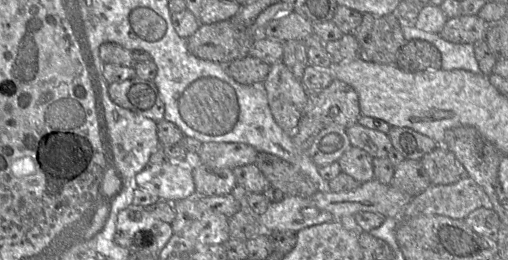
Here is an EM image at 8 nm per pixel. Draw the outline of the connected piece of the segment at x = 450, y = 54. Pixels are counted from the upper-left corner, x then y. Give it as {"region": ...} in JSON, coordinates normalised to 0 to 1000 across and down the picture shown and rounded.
{"region":[[[797,92],[793,127],[799,154],[833,150],[856,173],[868,208],[868,265],[947,281],[933,204],[933,169],[890,165],[864,127],[827,115],[815,92]]]}

